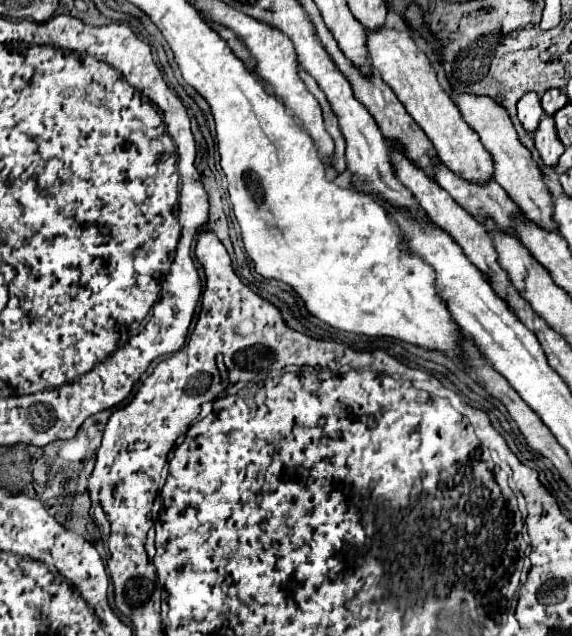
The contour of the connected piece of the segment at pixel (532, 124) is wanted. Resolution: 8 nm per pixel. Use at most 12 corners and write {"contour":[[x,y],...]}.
{"contour":[[536,93],[518,101],[518,119],[526,133],[538,129],[544,111]]}

